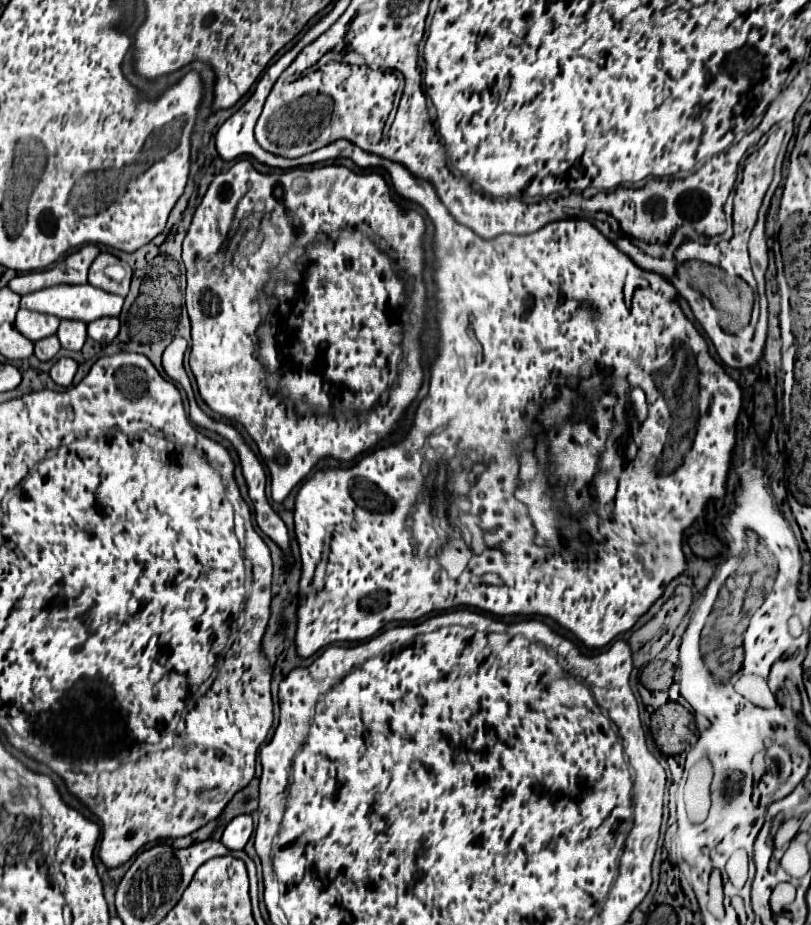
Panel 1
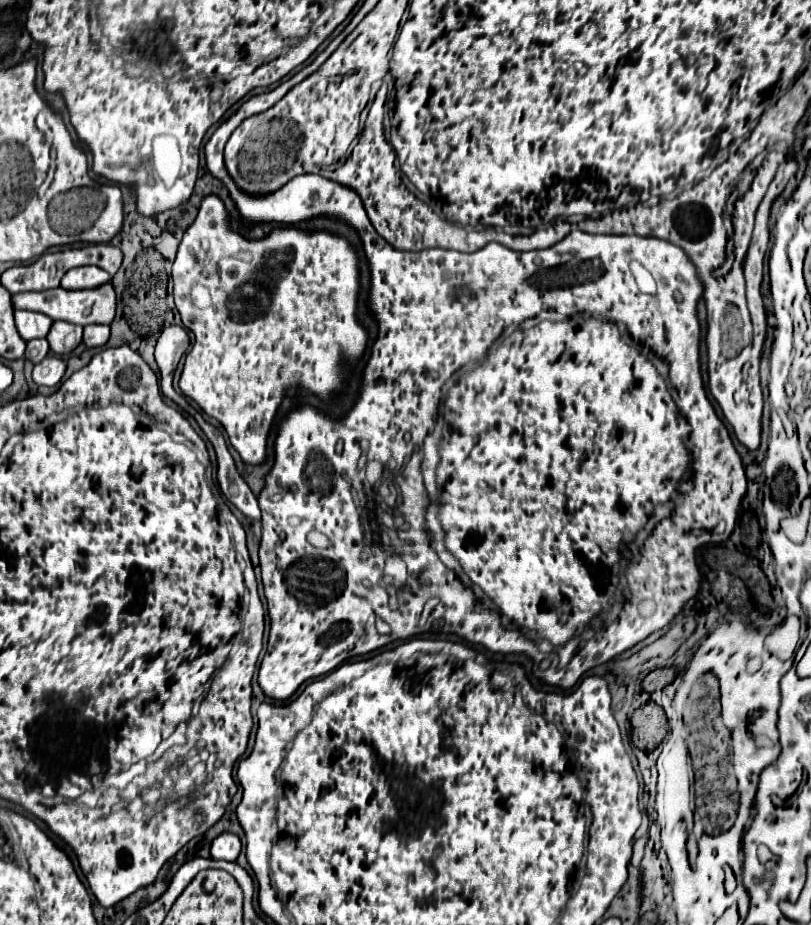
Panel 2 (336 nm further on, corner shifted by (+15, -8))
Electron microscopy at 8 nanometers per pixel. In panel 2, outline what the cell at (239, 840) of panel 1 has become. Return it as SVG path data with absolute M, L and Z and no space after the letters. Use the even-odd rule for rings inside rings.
M222 833L212 843L212 859L224 859L224 861L236 861L240 855L242 843L234 833Z

